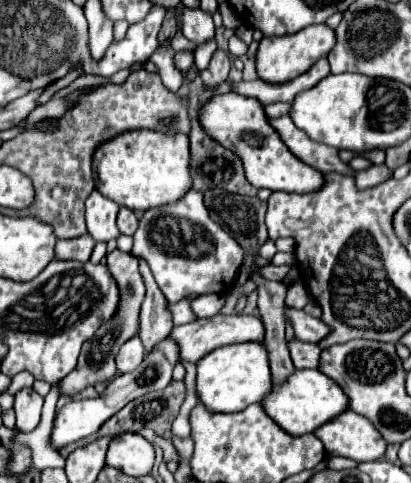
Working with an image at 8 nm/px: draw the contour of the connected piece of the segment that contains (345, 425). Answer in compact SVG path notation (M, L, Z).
M348 410L336 420L320 426L314 432L328 454L344 456L356 462L380 460L386 452L386 440L376 432L368 418Z

